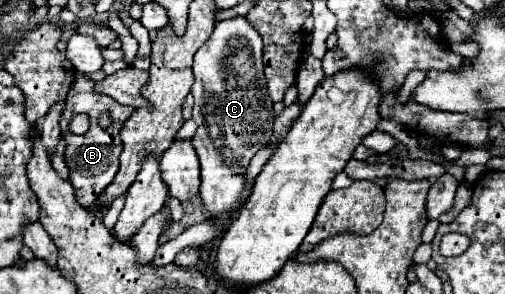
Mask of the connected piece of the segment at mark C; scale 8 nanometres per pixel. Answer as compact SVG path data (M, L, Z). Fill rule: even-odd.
M235 17L215 25L213 35L197 51L193 61L193 121L199 125L193 137L193 147L201 161L199 193L203 205L219 223L227 221L227 213L241 203L249 161L273 135L275 113L267 93L261 51L263 41L259 33L245 17ZM245 135L261 135L261 145L247 145Z

